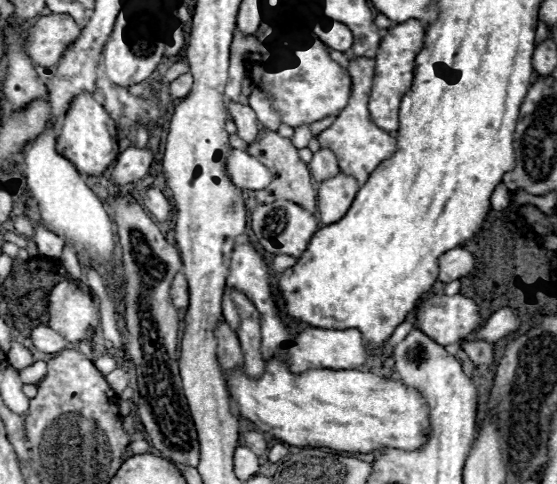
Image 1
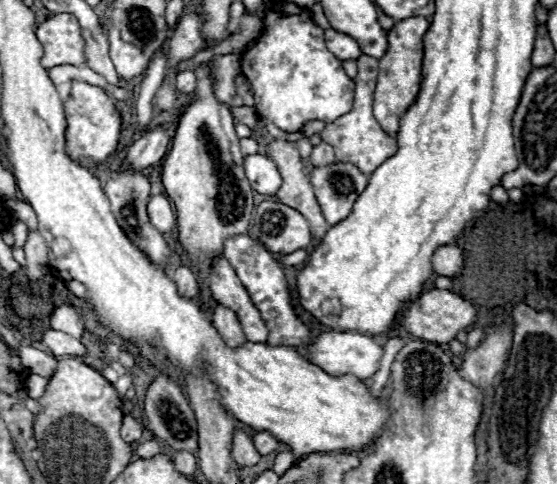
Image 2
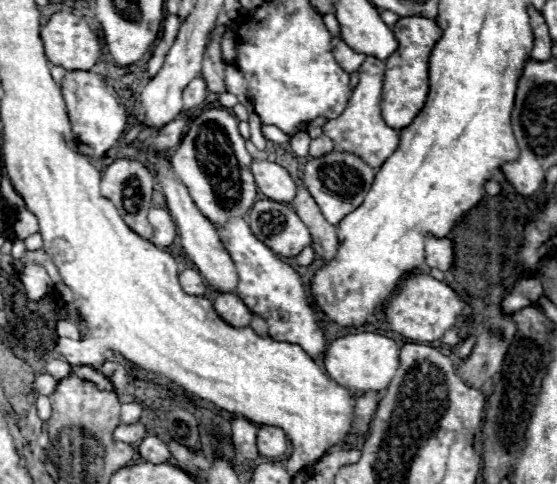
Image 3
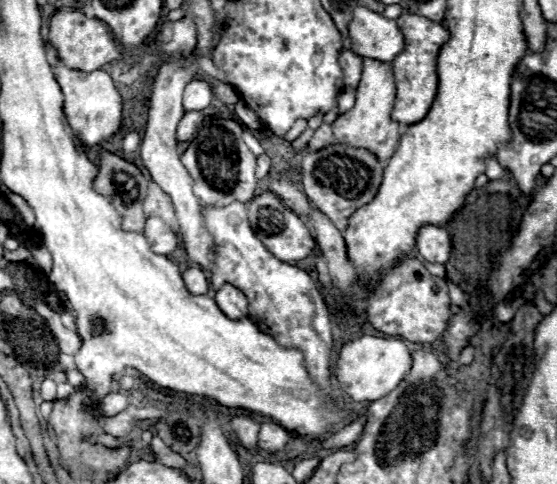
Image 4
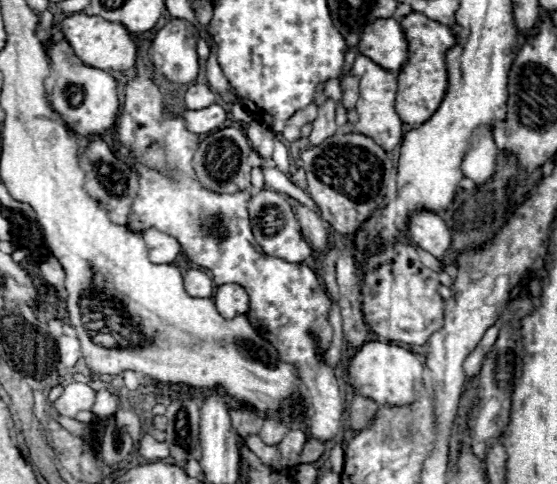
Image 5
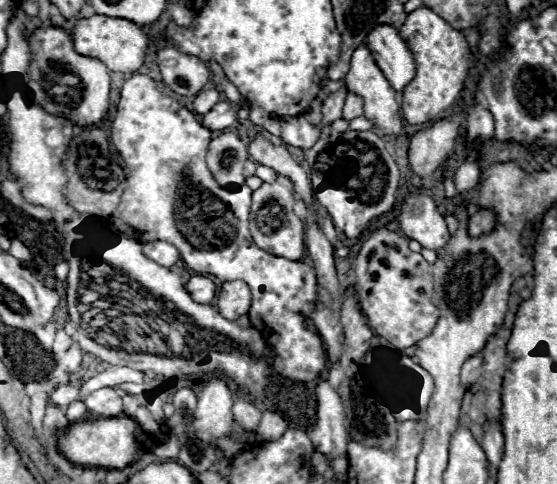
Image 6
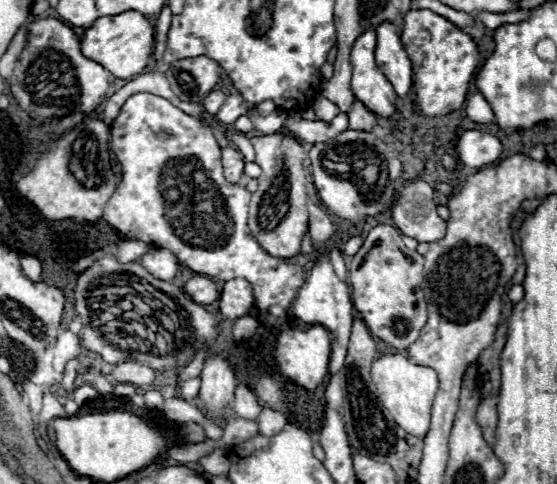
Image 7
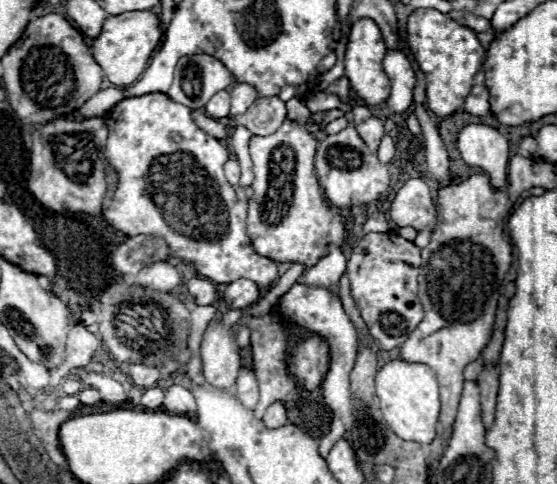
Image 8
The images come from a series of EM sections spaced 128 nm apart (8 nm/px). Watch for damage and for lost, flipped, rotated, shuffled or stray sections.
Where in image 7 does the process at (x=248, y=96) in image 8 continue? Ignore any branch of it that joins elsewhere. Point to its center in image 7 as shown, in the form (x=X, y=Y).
(x=234, y=107)

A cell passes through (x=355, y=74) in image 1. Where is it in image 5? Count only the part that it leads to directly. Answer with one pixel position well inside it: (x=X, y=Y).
(x=376, y=114)

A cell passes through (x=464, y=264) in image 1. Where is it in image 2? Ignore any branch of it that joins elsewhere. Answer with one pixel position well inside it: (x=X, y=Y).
(x=448, y=261)

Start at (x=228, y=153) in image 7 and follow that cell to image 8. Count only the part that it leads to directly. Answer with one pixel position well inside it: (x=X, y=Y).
(x=233, y=170)

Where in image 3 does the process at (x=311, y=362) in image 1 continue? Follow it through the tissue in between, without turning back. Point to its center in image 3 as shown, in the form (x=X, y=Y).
(x=365, y=363)

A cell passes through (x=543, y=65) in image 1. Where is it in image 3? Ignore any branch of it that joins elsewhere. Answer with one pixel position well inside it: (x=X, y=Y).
(x=542, y=38)

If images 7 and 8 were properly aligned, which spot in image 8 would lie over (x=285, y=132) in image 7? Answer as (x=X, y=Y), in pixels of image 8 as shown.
(x=285, y=132)

